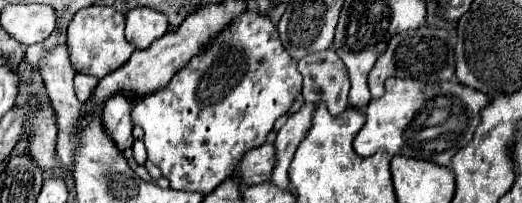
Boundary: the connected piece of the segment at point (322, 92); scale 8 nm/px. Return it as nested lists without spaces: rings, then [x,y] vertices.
[[[332,48],[306,54],[298,62],[298,70],[304,76],[302,96],[306,102],[326,102],[332,116],[348,106],[348,72]]]

